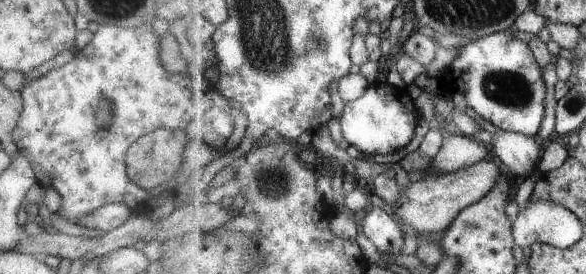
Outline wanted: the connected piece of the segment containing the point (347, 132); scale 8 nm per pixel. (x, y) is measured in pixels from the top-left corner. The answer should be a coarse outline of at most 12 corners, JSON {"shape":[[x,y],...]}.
{"shape":[[373,82],[345,105],[342,136],[362,155],[410,145],[415,100]]}

